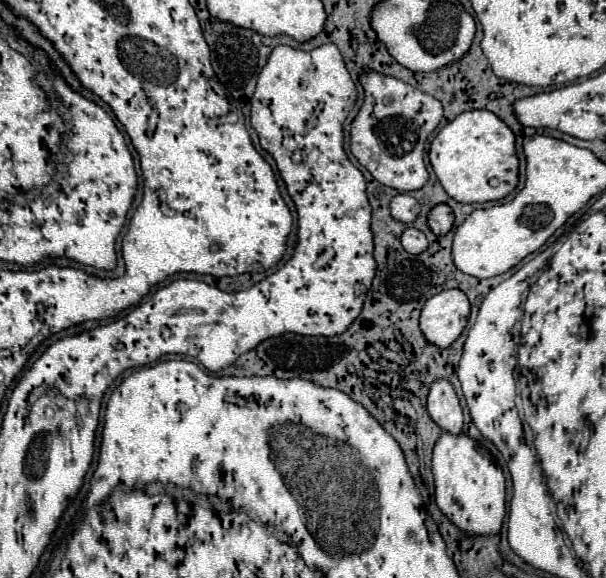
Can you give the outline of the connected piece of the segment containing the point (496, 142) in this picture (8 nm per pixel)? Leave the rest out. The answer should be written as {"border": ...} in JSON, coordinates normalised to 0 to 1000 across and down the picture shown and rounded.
{"border":[[[776,190],[739,211],[710,249],[710,284],[743,343],[752,349],[805,349],[842,336],[855,318],[851,239],[842,221],[805,190]]]}

